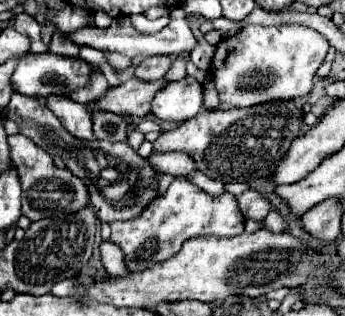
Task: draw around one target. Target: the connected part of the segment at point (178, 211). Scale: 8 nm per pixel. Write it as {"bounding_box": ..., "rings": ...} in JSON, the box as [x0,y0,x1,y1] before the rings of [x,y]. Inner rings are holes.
{"bounding_box":[111,178,245,272],"rings":[[[175,178],[167,192],[153,200],[147,210],[131,222],[111,222],[111,242],[121,246],[125,254],[125,264],[129,272],[139,272],[151,268],[157,262],[163,262],[175,256],[183,242],[197,236],[217,236],[217,238],[233,238],[243,232],[245,218],[239,212],[237,200],[233,194],[211,196],[199,190],[195,184],[185,178]]]}

